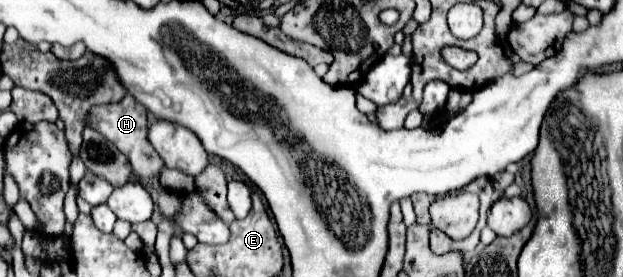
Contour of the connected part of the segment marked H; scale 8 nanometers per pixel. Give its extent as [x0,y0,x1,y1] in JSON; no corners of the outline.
[89,94,165,180]

